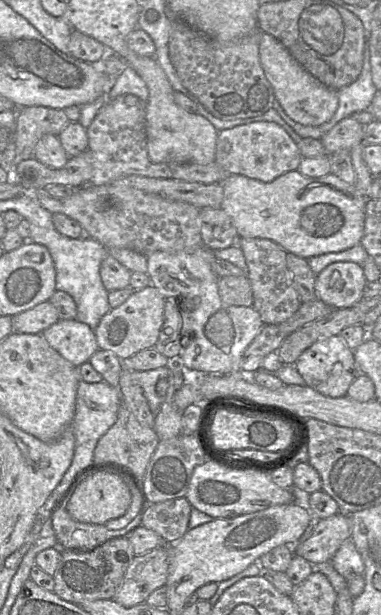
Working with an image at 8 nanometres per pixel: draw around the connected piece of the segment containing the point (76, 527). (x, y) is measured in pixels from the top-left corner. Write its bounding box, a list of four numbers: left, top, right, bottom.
[31,487,136,554]

